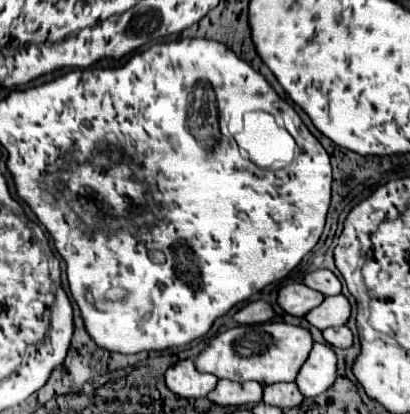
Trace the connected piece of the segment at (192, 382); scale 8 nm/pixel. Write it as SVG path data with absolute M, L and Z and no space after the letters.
M179 360L175 366L167 368L165 382L171 392L183 398L201 398L215 388L217 378L211 374L197 372L191 360Z

